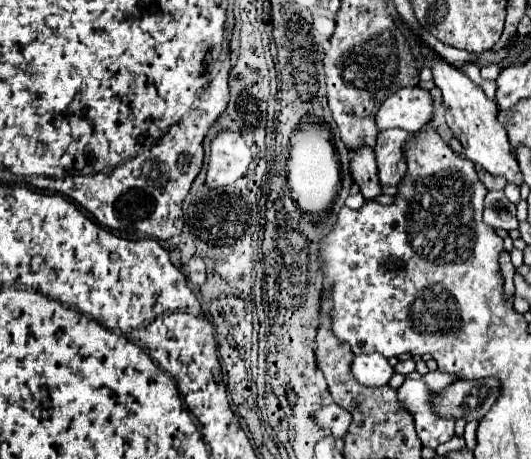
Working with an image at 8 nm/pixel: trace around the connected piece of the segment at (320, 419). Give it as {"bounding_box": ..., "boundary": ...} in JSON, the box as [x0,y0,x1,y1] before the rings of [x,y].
{"bounding_box":[314,403,352,439],"boundary":[[[330,403],[330,405],[324,405],[320,411],[316,411],[314,421],[328,435],[342,439],[346,435],[346,431],[348,431],[348,425],[352,421],[352,415],[346,409],[338,407],[336,403]]]}

